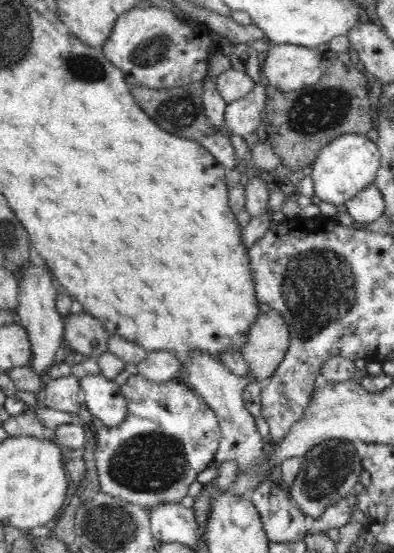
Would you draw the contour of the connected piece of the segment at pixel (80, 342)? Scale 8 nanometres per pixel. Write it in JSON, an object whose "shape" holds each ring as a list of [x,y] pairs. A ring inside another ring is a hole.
{"shape":[[[83,312],[64,317],[64,337],[70,346],[88,357],[98,358],[102,352],[109,350],[107,343],[110,332],[90,313]]]}

